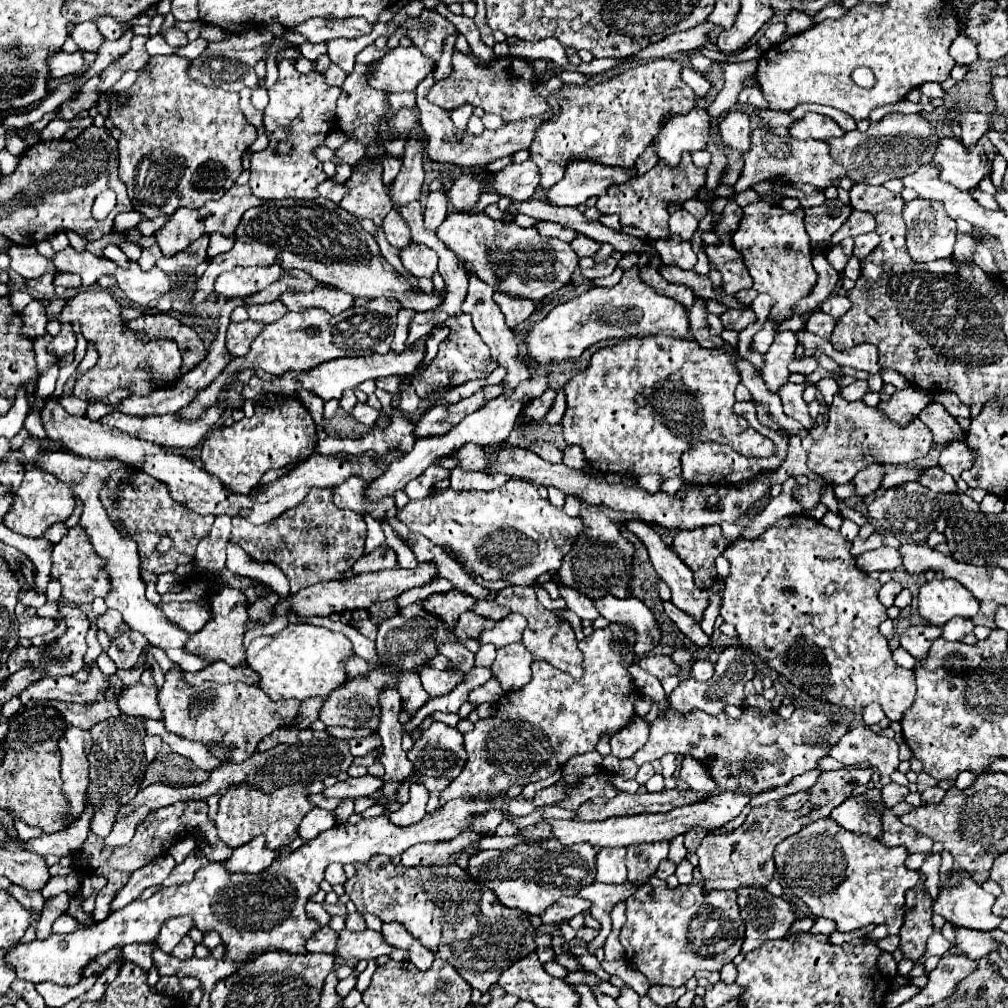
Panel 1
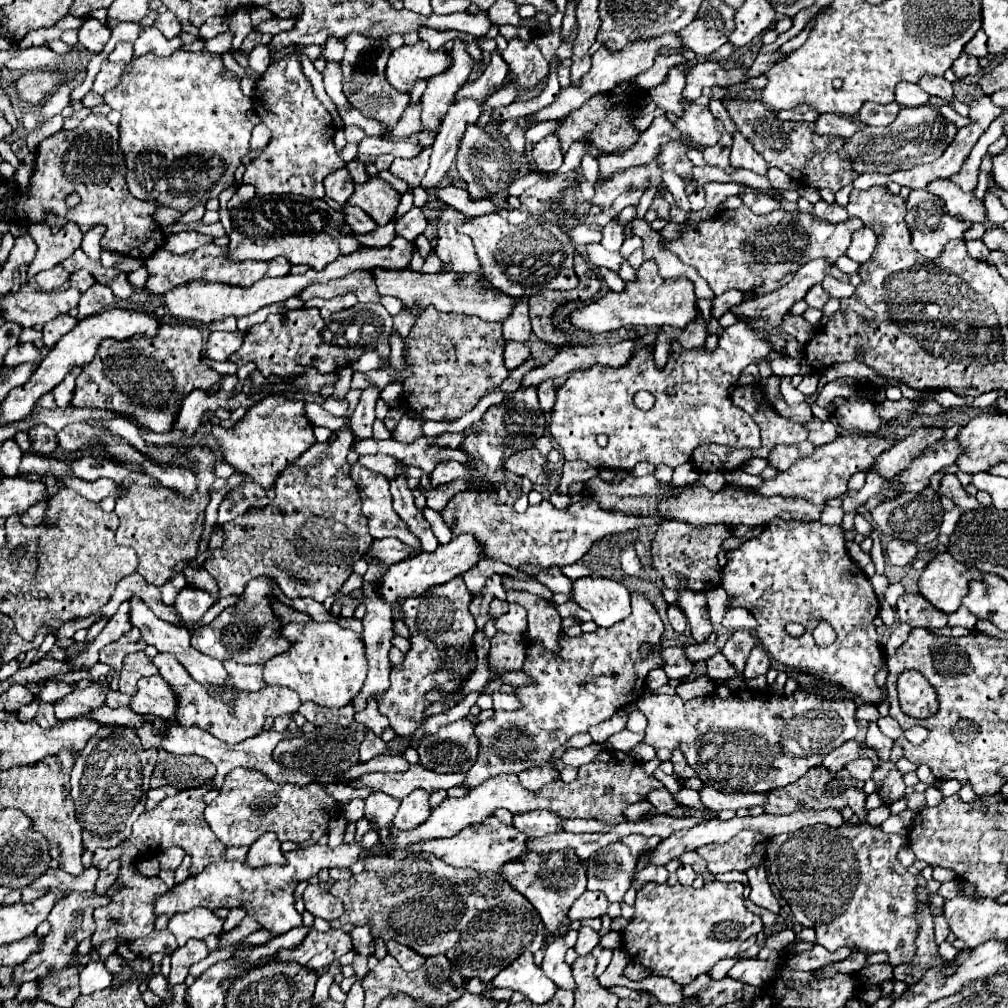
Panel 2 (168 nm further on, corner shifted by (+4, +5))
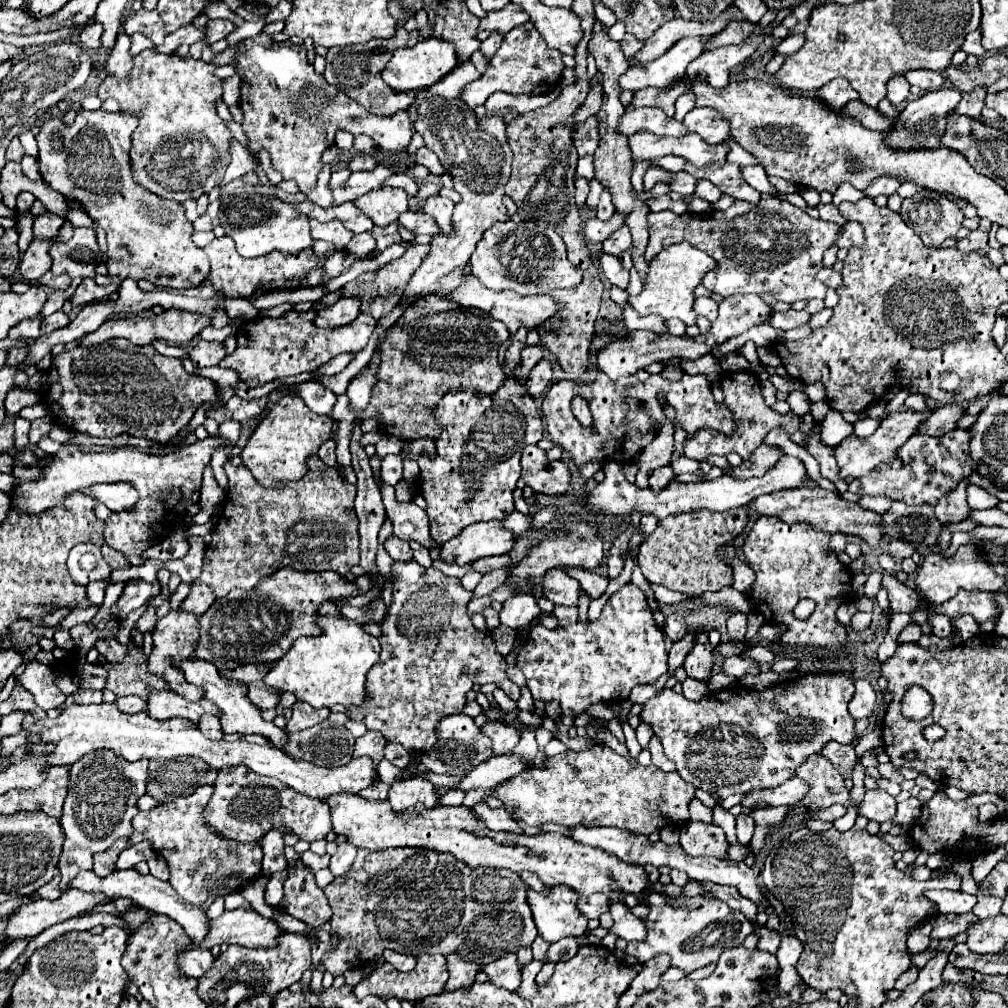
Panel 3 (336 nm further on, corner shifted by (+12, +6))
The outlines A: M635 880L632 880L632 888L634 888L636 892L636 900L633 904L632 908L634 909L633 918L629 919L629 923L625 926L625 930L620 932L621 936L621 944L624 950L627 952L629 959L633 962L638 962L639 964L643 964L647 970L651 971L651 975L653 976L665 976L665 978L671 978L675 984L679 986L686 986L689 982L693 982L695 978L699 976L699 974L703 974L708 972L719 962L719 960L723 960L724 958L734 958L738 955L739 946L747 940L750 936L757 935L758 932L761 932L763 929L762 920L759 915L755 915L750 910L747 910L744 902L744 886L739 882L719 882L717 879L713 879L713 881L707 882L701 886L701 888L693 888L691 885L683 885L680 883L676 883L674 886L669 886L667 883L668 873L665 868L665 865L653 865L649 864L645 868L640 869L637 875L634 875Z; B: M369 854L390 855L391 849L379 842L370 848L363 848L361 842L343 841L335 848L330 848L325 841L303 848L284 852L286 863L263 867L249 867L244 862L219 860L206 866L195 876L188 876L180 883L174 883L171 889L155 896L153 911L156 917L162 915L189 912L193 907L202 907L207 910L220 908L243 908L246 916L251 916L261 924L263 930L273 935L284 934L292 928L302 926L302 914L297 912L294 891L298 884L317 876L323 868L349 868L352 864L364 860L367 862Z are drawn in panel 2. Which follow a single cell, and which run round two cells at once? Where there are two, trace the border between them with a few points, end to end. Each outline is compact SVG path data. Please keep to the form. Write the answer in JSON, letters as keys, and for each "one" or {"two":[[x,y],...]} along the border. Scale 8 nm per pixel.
{"A":{"two":[[665,883],[647,882],[636,890]]},"B":"one"}

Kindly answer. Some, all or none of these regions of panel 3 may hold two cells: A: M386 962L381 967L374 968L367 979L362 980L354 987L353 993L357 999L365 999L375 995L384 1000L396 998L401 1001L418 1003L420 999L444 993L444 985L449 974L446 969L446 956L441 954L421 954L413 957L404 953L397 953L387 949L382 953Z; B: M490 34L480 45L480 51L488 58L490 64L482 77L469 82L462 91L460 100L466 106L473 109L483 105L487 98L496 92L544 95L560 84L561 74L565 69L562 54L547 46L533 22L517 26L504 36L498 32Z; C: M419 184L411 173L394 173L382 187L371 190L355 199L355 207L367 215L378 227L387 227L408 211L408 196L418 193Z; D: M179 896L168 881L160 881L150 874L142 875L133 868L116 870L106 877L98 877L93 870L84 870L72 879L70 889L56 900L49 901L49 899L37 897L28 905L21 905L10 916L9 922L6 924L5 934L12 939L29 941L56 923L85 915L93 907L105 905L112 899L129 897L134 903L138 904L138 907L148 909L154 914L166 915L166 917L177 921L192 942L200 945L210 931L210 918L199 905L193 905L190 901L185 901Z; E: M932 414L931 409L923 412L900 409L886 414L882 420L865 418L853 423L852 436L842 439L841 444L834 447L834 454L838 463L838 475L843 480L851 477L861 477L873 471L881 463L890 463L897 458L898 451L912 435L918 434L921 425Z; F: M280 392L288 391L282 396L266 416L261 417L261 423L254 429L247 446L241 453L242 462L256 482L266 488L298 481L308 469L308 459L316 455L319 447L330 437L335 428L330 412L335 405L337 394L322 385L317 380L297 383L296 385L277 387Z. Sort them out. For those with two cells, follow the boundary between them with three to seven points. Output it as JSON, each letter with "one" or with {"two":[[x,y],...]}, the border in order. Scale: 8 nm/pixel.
{"A":{"two":[[416,958],[414,966],[407,971],[399,970],[386,962]]},"B":{"two":[[504,36],[496,48],[490,60]]},"C":{"two":[[383,185],[399,187],[408,195]]},"D":{"two":[[70,888],[97,891],[112,898]]},"E":{"two":[[880,420],[871,434],[863,437],[852,436]]},"F":{"two":[[289,394],[296,393],[314,412],[329,414]]}}

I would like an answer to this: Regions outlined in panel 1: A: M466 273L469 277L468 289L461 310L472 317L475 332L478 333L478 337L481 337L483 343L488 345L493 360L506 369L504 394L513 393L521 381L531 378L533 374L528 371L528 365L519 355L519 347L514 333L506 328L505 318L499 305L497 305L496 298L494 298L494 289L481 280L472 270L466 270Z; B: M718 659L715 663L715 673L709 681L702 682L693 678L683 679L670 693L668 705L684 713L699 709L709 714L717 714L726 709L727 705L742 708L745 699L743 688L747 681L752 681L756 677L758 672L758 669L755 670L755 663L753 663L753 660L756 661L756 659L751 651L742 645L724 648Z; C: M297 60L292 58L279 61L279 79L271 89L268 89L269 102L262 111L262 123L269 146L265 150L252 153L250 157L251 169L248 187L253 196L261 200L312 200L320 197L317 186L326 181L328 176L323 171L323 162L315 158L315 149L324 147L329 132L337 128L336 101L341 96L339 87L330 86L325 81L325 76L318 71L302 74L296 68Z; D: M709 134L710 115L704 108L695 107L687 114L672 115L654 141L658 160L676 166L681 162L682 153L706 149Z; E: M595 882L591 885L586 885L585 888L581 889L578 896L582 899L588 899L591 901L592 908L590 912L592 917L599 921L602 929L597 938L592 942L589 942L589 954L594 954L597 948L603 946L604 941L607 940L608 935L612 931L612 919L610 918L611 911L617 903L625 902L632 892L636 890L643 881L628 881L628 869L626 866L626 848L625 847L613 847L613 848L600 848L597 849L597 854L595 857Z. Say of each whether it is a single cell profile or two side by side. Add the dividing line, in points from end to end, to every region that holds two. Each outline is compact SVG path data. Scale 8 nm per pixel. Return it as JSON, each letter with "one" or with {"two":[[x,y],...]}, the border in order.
{"A":"one","B":"one","C":"one","D":"one","E":{"two":[[627,880],[619,883],[595,882]]}}

